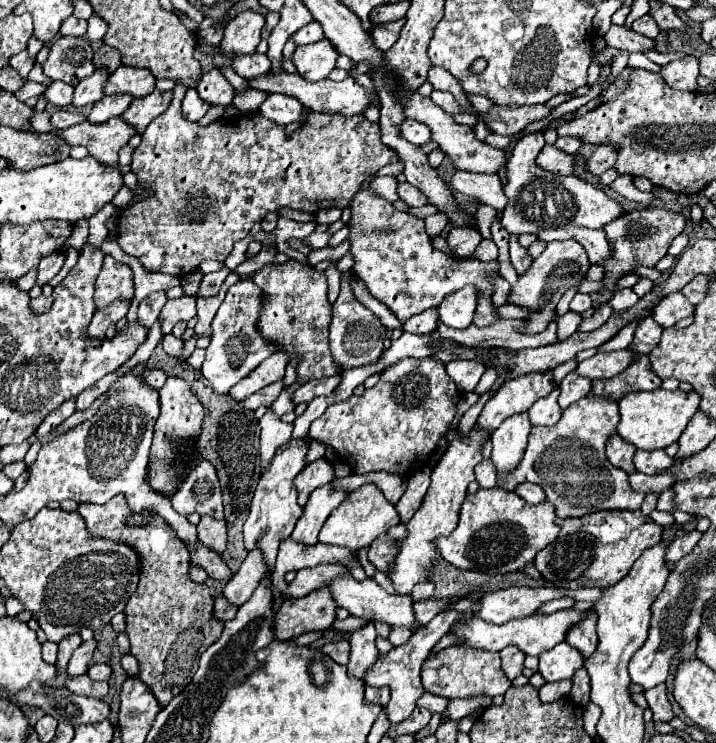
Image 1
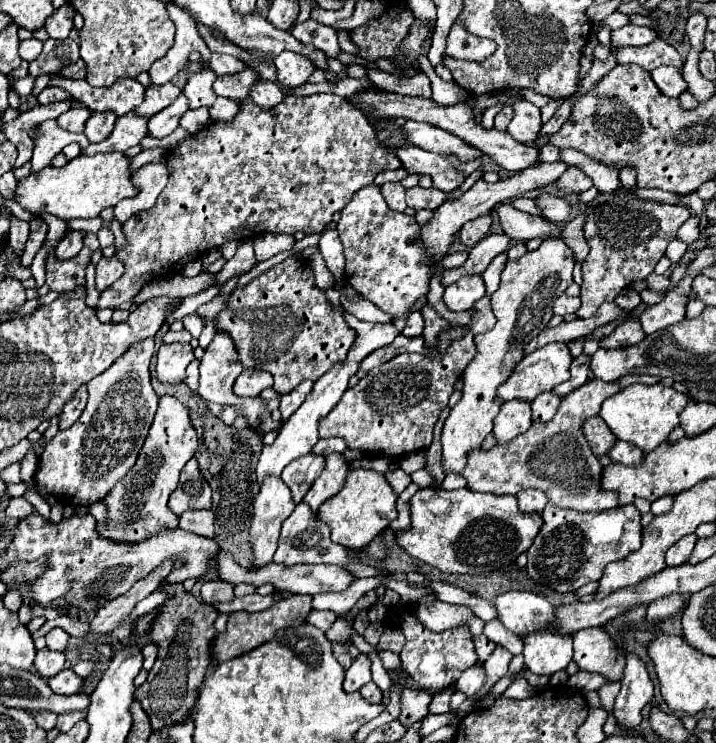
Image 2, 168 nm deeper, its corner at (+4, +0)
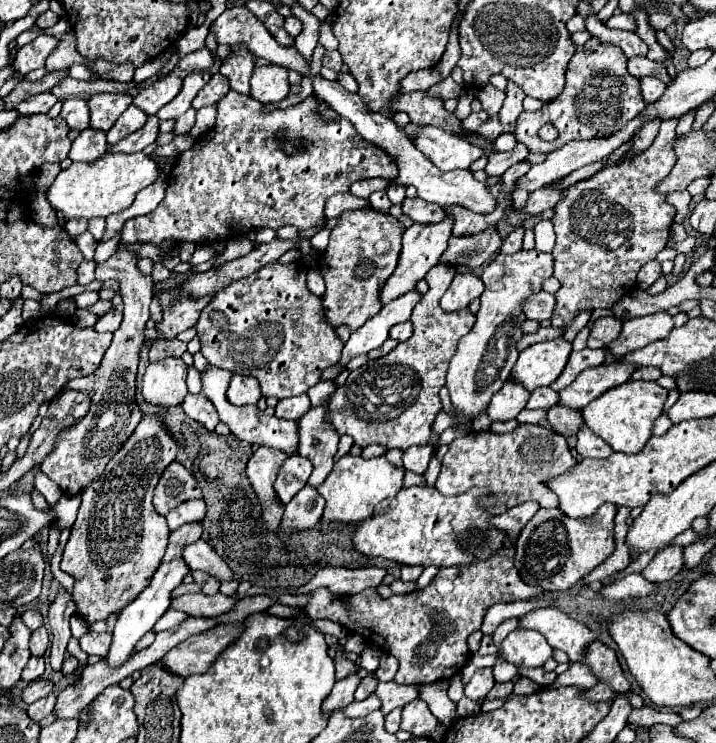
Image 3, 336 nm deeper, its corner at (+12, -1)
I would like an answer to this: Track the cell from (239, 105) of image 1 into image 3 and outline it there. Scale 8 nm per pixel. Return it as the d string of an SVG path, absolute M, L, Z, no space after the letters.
M188 110L184 116L180 116L176 122L174 122L174 134L186 134L190 132L190 128L194 126L194 118L196 118L196 110Z

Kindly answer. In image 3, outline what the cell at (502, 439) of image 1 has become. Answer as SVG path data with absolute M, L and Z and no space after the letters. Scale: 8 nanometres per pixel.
M508 378L504 386L492 396L492 402L488 404L488 416L492 420L514 420L520 410L524 410L526 402L530 398L530 392L524 390L518 382Z

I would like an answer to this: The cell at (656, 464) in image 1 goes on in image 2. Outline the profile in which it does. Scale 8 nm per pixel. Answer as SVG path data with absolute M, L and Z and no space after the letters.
M616 441L608 455L620 465L640 465L640 461L644 461L644 451L626 441Z

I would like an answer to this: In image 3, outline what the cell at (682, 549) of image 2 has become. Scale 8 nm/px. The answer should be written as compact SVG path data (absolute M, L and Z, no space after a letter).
M668 546L654 556L654 560L642 570L642 576L648 582L668 582L682 568L682 546Z

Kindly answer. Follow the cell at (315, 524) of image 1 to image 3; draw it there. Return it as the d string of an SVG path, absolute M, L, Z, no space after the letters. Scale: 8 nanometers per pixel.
M328 402L326 406L310 408L300 424L300 448L298 454L306 456L314 464L314 472L308 480L310 486L320 486L326 476L332 472L334 466L334 454L338 448L338 434L332 430L332 424L328 422Z

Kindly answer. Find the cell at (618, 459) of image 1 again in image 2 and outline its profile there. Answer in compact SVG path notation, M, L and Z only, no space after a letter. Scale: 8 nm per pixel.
M592 417L592 419L584 421L584 435L588 439L588 445L590 445L592 453L598 455L598 457L608 455L610 445L616 443L616 437L612 435L608 425L600 417Z

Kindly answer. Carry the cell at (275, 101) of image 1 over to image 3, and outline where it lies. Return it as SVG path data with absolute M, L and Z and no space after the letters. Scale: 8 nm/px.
M230 46L230 56L226 60L222 60L220 64L220 74L228 78L228 84L232 90L248 96L250 94L250 76L252 70L256 66L256 56L248 50L244 50L244 46Z

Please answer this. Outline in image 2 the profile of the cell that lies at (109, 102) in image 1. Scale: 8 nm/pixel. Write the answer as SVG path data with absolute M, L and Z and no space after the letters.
M92 113L92 117L88 117L88 125L84 129L84 135L88 137L88 141L98 143L110 135L114 121L116 121L114 113Z

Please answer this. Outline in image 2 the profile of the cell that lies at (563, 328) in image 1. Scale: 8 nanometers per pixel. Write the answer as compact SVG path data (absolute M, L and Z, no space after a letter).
M548 343L544 345L542 349L526 355L518 365L516 365L516 371L510 373L508 381L504 381L504 385L500 385L498 393L496 393L496 401L534 401L540 393L546 393L546 391L552 391L554 385L566 381L570 377L570 367L572 363L572 355L570 355L570 349L566 343Z

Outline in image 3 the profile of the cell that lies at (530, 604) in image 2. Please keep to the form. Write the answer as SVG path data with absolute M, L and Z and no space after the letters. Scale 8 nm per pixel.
M540 608L522 616L520 628L542 632L552 648L560 648L568 654L570 662L580 662L588 644L596 640L596 634L588 626L572 620L558 608Z

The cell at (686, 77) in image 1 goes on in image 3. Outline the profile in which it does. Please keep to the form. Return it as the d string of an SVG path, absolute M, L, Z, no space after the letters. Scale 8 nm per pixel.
M646 76L646 78L640 80L640 88L642 88L644 102L650 104L650 102L656 102L662 96L662 92L666 90L666 84L656 80L656 78L652 78L652 76Z

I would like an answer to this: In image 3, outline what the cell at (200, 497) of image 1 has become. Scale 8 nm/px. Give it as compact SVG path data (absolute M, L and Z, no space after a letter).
M178 462L168 464L154 490L152 504L156 512L164 516L172 508L176 508L180 502L186 502L190 498L202 498L202 492L194 476Z

